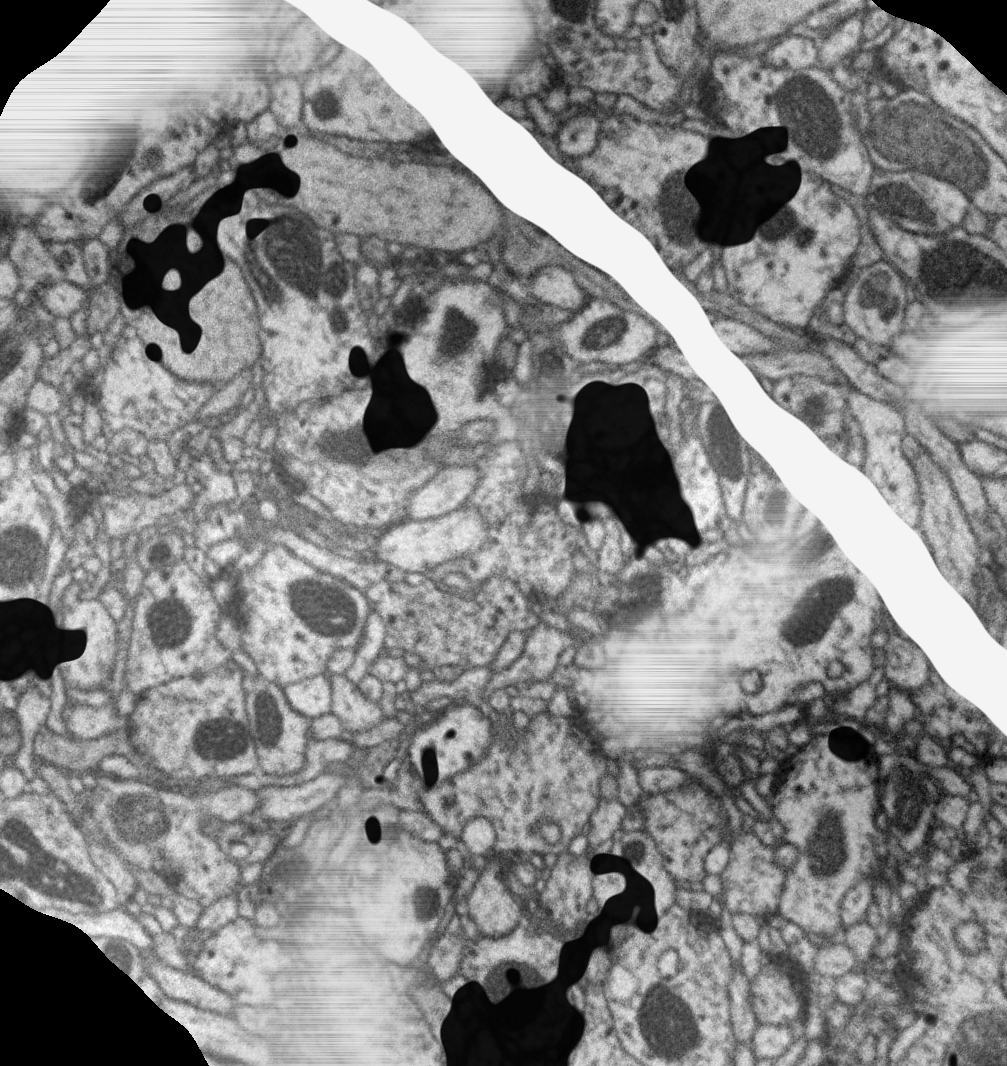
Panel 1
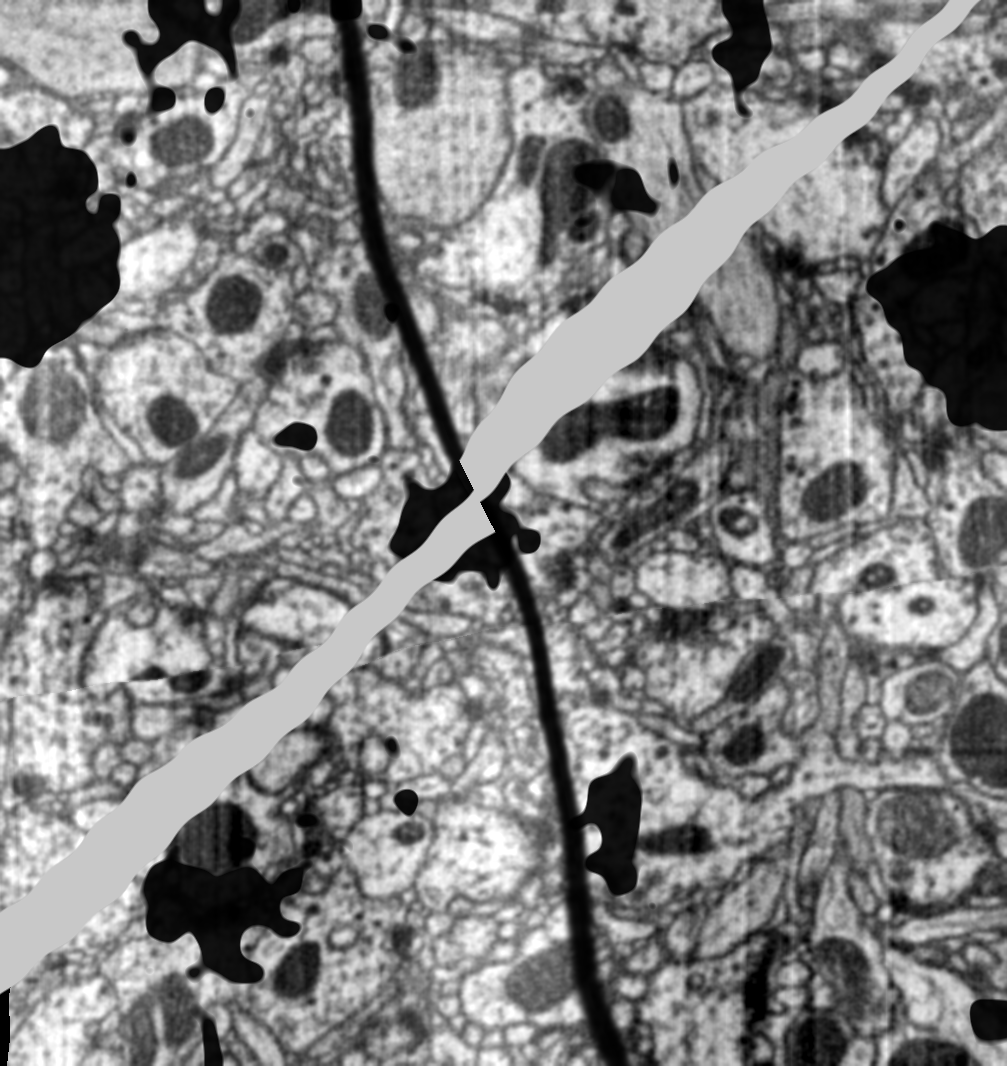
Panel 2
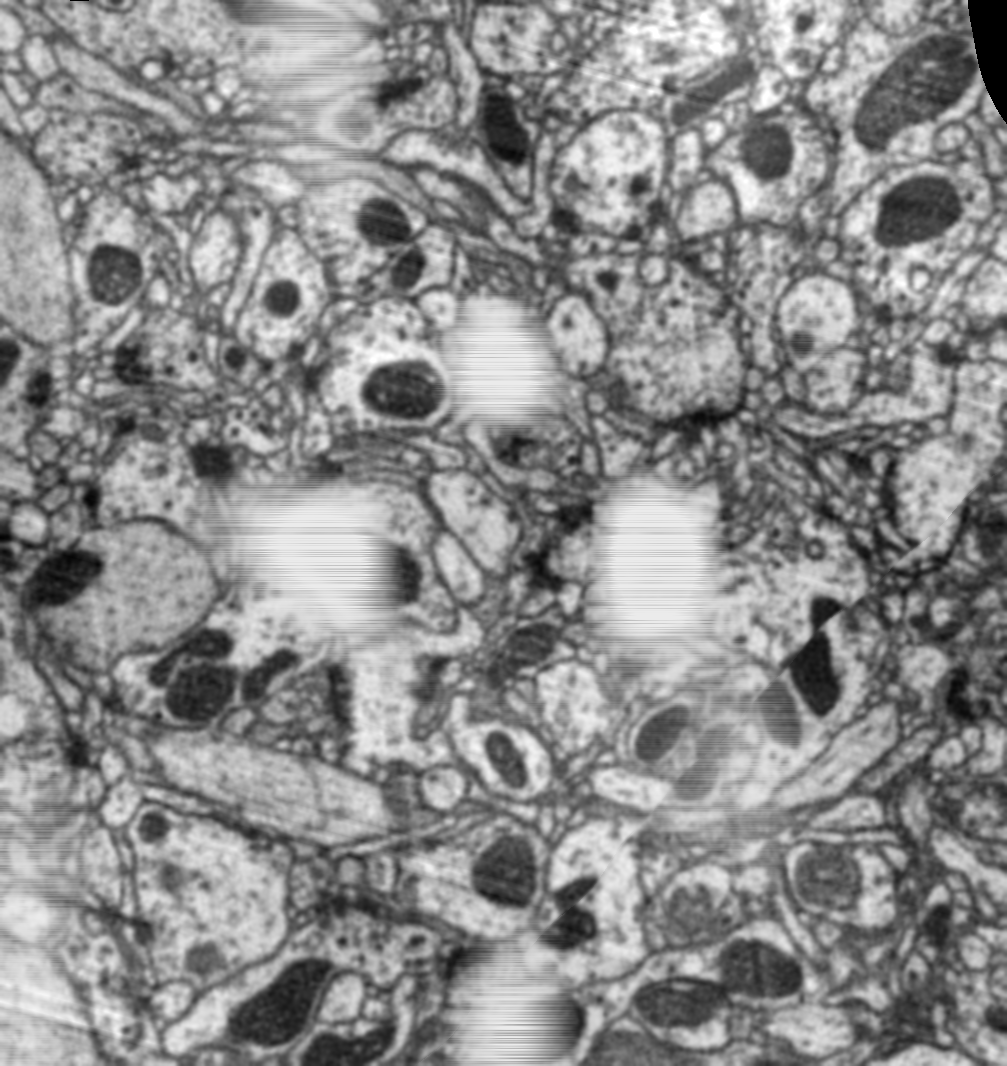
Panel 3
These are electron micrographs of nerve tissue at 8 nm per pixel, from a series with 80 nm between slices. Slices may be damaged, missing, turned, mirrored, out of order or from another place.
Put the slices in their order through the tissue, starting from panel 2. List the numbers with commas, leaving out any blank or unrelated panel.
2, 1, 3

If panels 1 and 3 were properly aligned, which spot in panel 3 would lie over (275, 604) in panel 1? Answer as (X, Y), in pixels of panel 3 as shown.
(360, 370)

